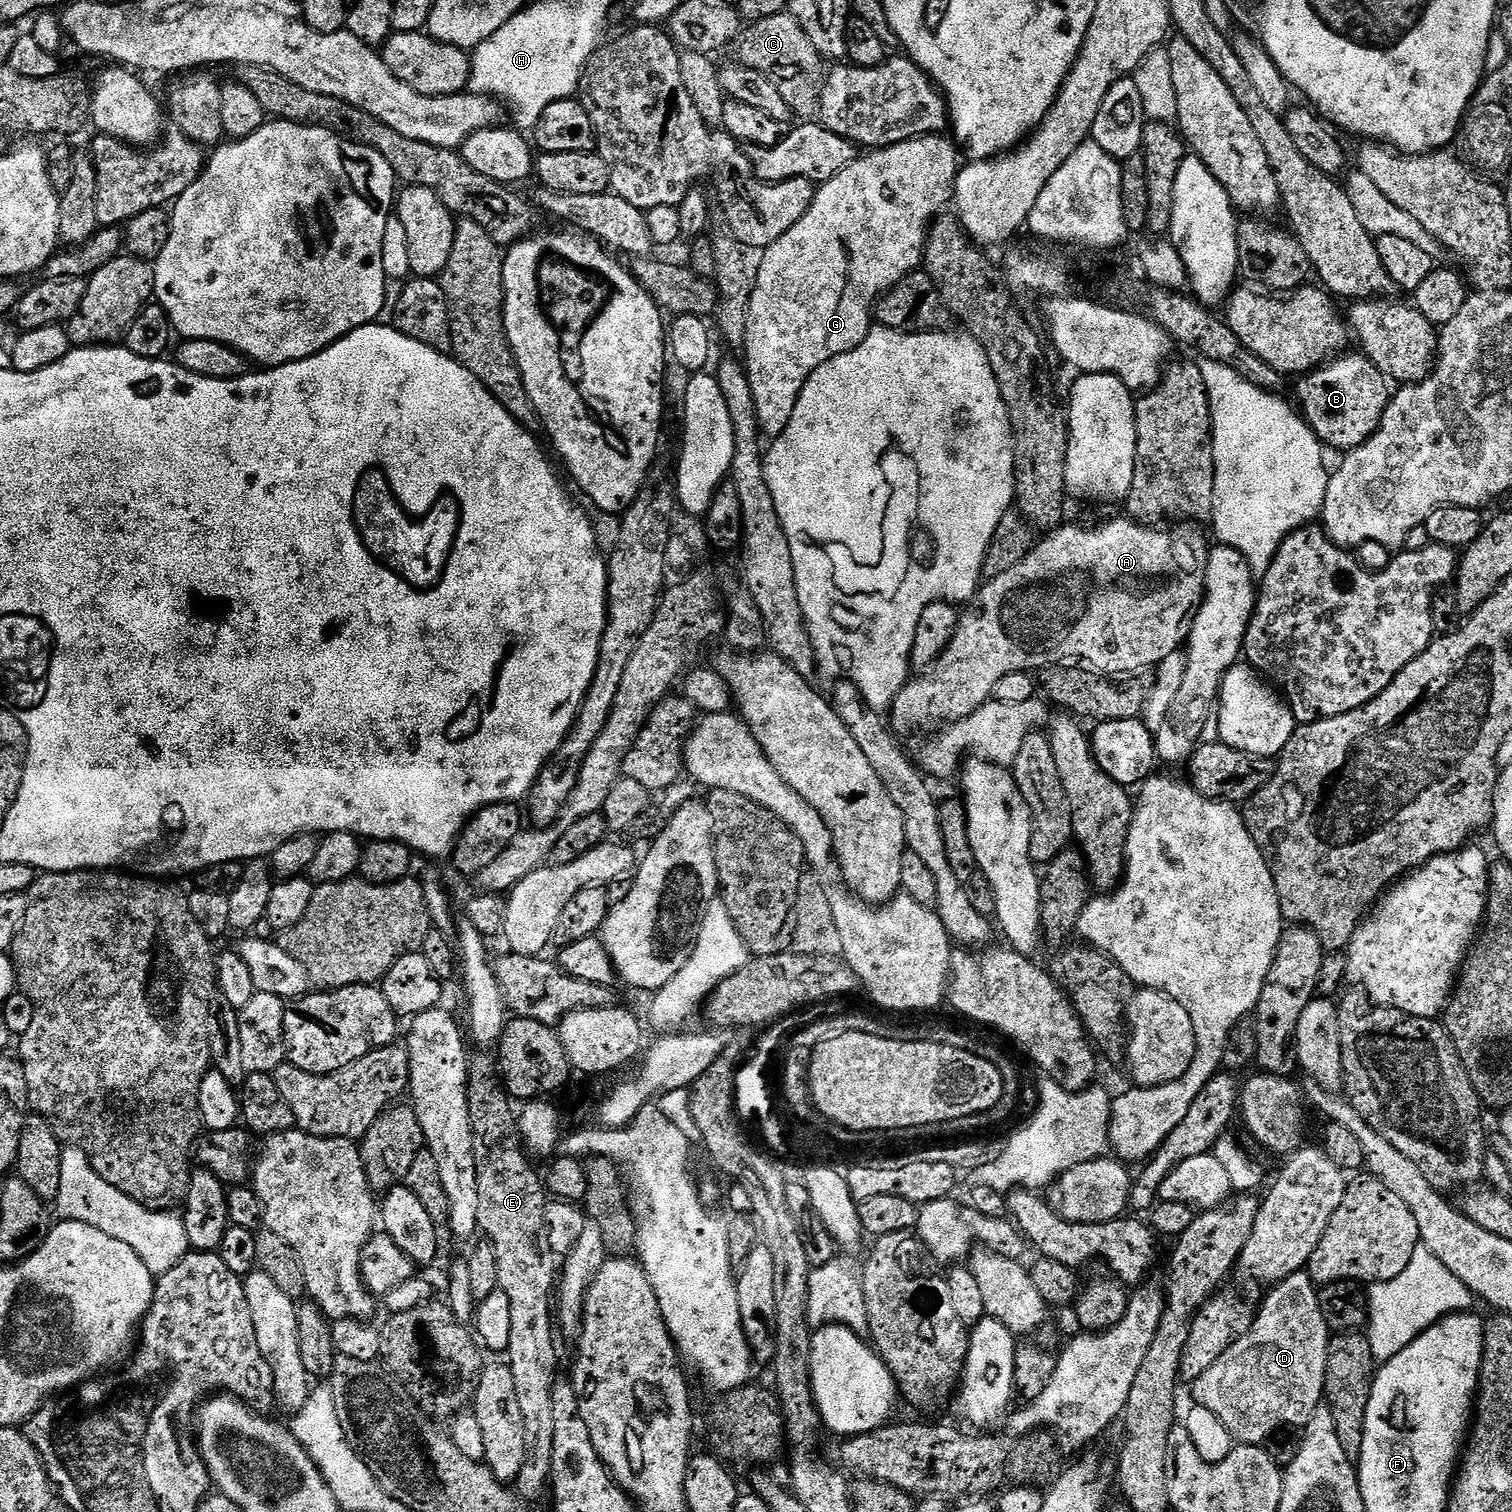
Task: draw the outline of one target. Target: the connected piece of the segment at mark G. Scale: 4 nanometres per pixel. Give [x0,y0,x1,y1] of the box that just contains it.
[742,134,958,437]

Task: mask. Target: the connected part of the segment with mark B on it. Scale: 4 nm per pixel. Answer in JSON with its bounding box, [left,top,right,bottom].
[1296,354,1394,454]

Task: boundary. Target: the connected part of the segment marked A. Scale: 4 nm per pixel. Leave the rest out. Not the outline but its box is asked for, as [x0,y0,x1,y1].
[890,518,1210,734]

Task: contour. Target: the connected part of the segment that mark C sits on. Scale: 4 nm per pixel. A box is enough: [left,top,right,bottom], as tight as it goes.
[735,10,826,118]

